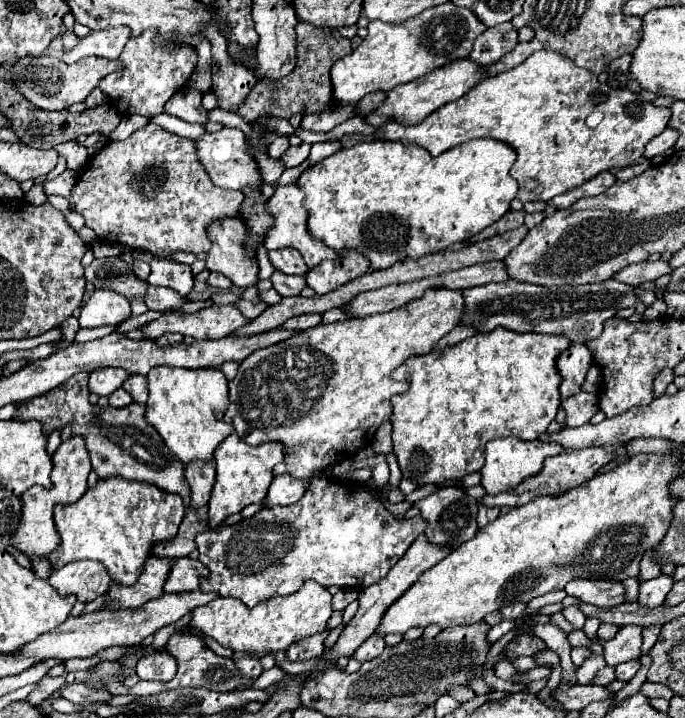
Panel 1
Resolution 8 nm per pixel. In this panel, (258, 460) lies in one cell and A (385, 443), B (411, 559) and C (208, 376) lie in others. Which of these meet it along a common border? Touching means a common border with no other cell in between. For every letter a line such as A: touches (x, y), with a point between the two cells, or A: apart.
A: apart
B: apart
C: touches (220, 444)

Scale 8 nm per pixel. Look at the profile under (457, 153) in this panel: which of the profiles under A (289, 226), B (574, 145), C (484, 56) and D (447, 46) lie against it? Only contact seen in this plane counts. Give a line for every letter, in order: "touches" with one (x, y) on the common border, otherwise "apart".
A: touches (306, 220)
B: touches (458, 145)
C: apart
D: apart

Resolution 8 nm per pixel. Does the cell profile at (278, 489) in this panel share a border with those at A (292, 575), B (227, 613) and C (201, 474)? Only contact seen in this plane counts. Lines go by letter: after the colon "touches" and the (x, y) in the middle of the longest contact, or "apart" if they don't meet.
A: touches (291, 503)
B: apart
C: apart

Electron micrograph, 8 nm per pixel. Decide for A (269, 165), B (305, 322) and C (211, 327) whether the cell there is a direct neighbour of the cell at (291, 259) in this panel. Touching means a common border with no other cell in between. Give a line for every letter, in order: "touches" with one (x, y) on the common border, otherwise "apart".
A: apart
B: apart
C: apart

